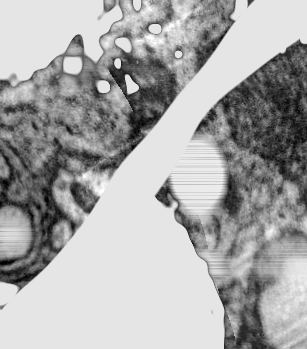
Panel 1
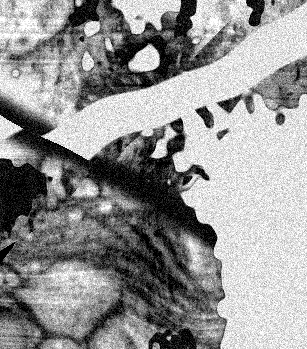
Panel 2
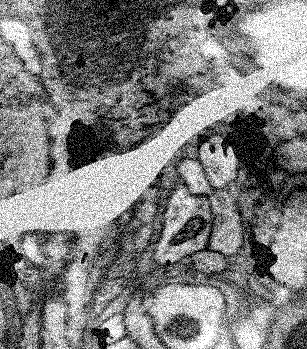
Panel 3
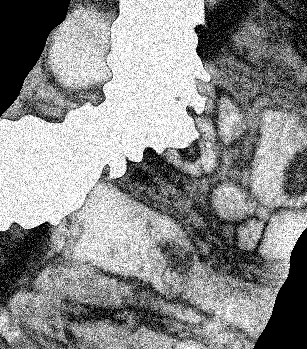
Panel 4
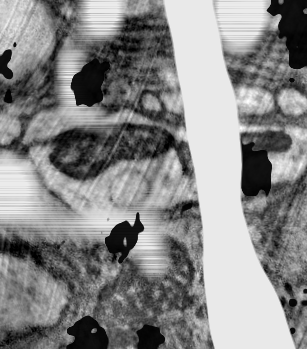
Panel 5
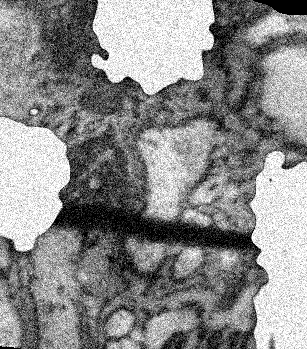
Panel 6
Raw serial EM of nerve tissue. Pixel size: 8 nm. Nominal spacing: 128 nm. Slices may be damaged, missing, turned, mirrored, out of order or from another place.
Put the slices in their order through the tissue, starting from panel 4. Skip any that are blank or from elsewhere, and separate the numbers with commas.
4, 3, 1, 6, 2, 5

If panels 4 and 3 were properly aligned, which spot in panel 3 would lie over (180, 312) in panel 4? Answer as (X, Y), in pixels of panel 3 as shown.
(21, 298)

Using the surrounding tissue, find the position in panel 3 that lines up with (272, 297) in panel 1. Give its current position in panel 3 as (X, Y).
(291, 99)

